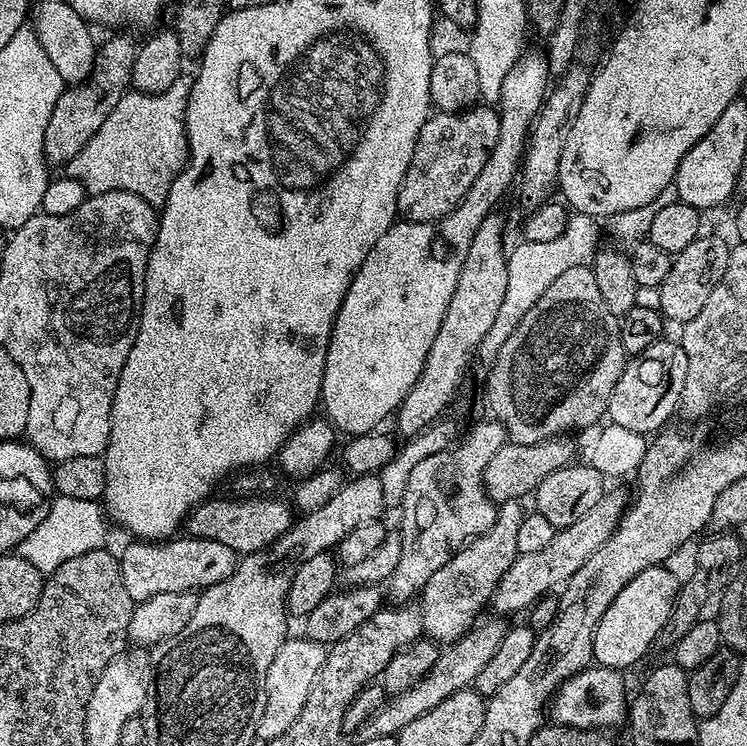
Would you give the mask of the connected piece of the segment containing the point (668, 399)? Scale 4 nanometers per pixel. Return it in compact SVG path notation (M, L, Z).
M661 338L654 341L650 346L646 346L646 350L642 350L625 363L622 374L614 386L614 394L610 394L606 416L611 423L627 426L629 430L635 432L652 434L663 429L671 421L668 419L671 418L672 411L677 411L682 386L686 382L686 350L675 339L668 339Z

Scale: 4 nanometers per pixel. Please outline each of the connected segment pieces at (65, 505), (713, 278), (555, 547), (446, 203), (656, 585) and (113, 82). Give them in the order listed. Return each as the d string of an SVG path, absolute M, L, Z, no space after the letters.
M57 495L49 503L43 522L19 544L18 554L30 562L30 566L42 573L51 574L64 562L70 562L70 558L78 558L78 554L105 547L104 539L108 536L108 528L110 529L109 517L97 501Z
M701 234L694 242L690 242L690 246L686 246L686 250L673 255L670 274L666 274L658 289L658 307L665 321L677 320L677 325L683 326L690 318L694 318L694 314L698 314L698 310L702 310L702 306L706 306L710 290L718 286L726 270L729 251L729 241L724 241L720 236Z
M605 491L604 496L598 502L592 503L581 518L572 522L570 526L559 529L549 545L539 549L537 553L519 554L496 584L495 594L490 601L493 610L495 608L498 611L495 613L507 616L506 614L518 610L525 611L542 595L566 584L588 561L590 554L598 546L602 546L602 542L613 533L627 505L627 497L624 498L620 491Z
M473 106L459 112L433 111L418 134L418 142L414 146L414 158L410 158L406 178L402 178L402 186L398 190L396 206L399 215L409 220L434 222L453 212L468 195L470 186L474 186L482 166L486 166L488 153L498 142L499 129L500 114L492 106Z
M668 566L647 568L626 582L598 622L592 643L593 661L599 667L617 670L628 670L631 664L638 663L647 654L648 647L657 643L662 626L666 626L670 618L680 586L681 581L676 580Z
M120 30L109 38L105 44L101 43L96 49L96 63L92 65L92 73L88 75L86 80L81 84L73 84L65 87L64 93L58 98L58 102L54 102L54 110L50 110L50 122L46 122L46 138L44 139L44 159L49 165L64 166L68 160L74 159L80 150L94 134L98 132L98 128L102 126L102 122L106 121L107 115L115 108L115 104L126 93L130 91L132 83L132 67L134 66L134 58L138 47L138 40L135 40L127 31Z

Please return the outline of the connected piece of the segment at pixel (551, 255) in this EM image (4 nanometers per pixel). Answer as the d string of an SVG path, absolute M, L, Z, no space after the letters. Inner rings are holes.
M576 212L574 218L569 219L565 232L548 242L523 241L518 243L516 249L508 252L508 265L506 266L506 298L502 298L502 307L490 325L490 334L482 338L478 349L478 360L484 366L491 365L497 354L506 346L506 338L514 334L518 322L526 318L526 310L550 290L550 286L566 270L570 270L579 264L591 265L592 257L598 247L596 240L596 228L592 224L587 212Z

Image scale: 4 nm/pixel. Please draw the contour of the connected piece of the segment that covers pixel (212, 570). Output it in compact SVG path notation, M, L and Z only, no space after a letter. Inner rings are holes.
M169 539L159 546L128 548L124 553L119 553L122 583L126 585L126 594L130 594L134 602L154 598L154 594L203 590L230 578L230 574L236 569L238 553L230 550L230 546L222 546L222 542L213 540L176 539Z

